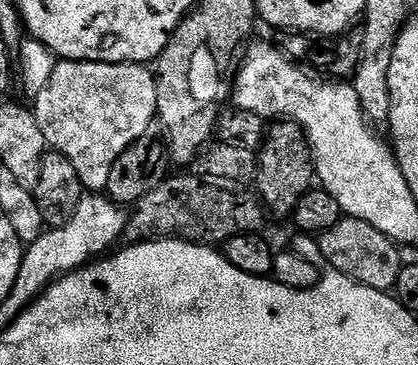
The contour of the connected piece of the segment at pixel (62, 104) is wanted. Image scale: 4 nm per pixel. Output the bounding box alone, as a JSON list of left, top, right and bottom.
[34,60,158,194]

